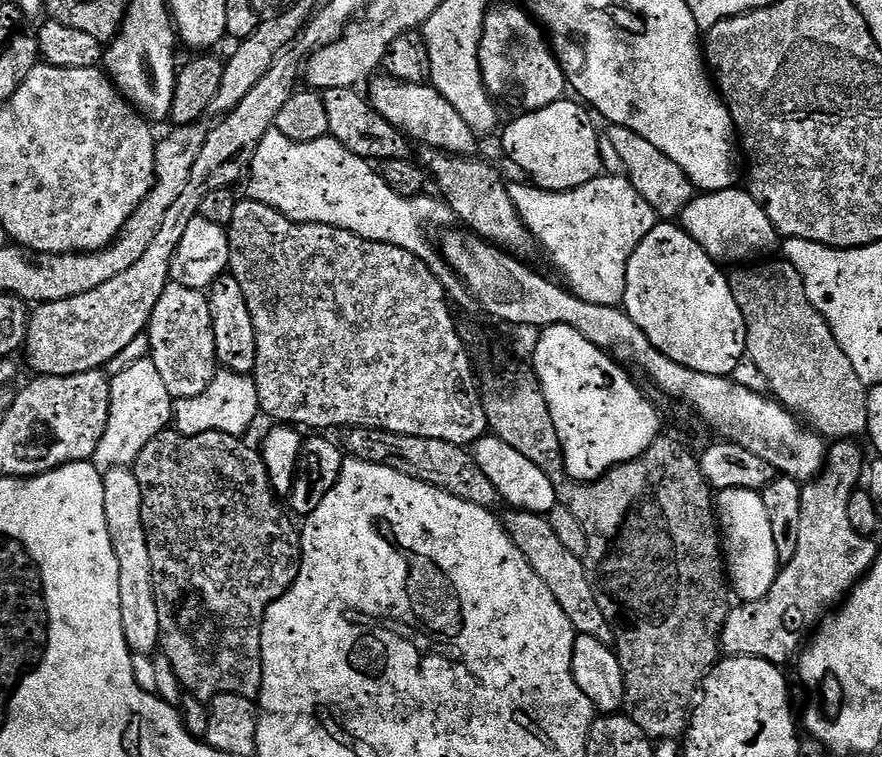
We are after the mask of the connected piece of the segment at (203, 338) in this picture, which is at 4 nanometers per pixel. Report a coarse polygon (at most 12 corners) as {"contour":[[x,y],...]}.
{"contour":[[168,283],[149,357],[173,401],[218,371],[207,295]]}

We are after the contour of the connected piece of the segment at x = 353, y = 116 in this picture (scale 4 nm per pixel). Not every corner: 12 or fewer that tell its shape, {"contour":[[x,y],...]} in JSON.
{"contour":[[356,88],[323,90],[328,135],[369,162],[413,145]]}

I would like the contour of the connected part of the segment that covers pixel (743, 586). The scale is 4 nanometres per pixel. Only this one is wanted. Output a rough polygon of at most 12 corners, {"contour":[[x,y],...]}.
{"contour":[[715,493],[731,591],[762,599],[782,567],[763,495]]}

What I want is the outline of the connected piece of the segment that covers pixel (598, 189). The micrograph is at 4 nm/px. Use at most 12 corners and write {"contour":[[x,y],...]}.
{"contour":[[604,134],[606,174],[565,192],[508,184],[582,302],[619,308],[654,206]]}

